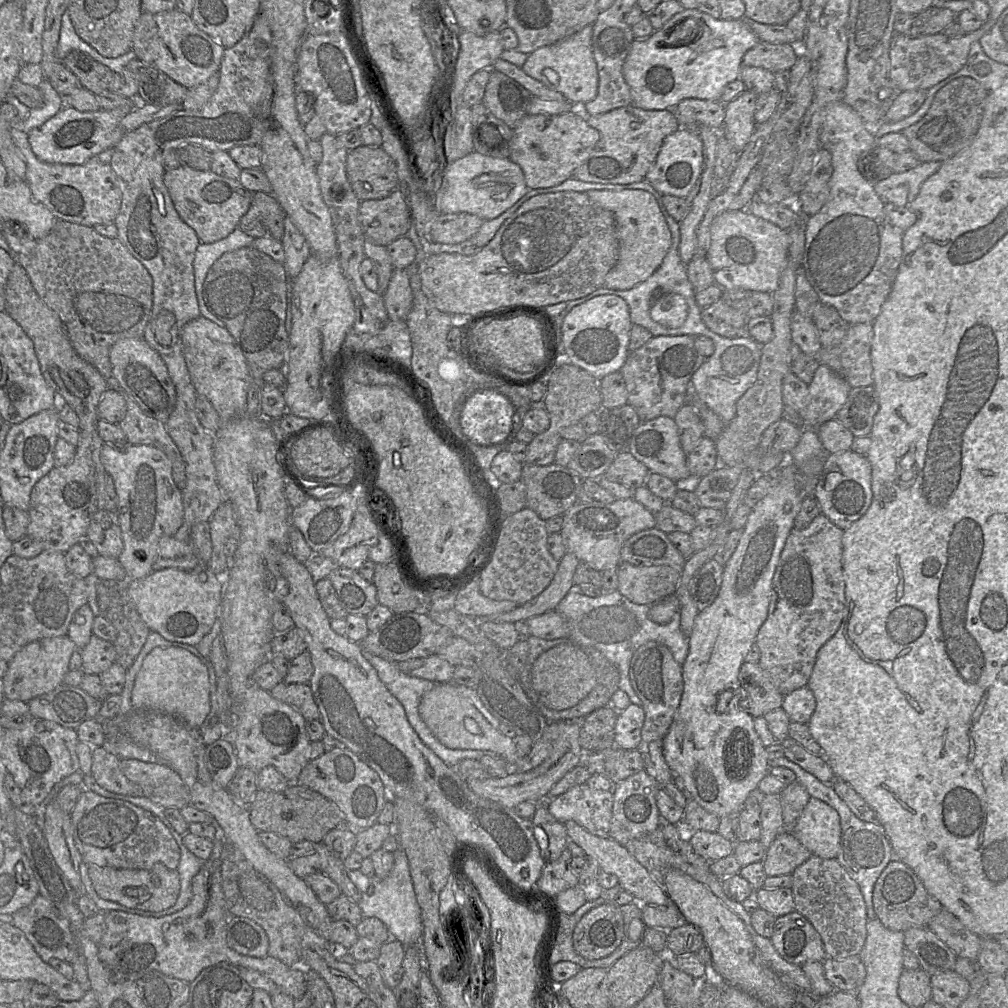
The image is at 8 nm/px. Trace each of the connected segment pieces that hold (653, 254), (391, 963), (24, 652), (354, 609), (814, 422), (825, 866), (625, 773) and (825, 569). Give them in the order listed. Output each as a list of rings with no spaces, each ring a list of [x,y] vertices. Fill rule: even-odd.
[[[625,189],[622,191],[590,190],[581,193],[587,193],[587,196],[593,203],[610,211],[615,220],[615,229],[619,245],[618,260],[606,275],[603,287],[613,290],[629,290],[648,279],[662,264],[672,241],[670,229],[655,197],[641,189]]]
[[[390,938],[382,944],[379,956],[375,961],[385,985],[391,989],[394,989],[401,981],[405,950],[406,946],[404,944],[395,938]]]
[[[68,635],[44,638],[25,645],[8,662],[8,670],[2,678],[4,698],[27,703],[54,690],[63,683],[69,671],[68,665],[74,650],[77,650],[76,645]]]
[[[338,567],[328,578],[348,614],[367,616],[378,605],[374,583],[366,580],[358,570]]]
[[[820,364],[809,384],[810,403],[804,411],[804,428],[817,429],[835,419],[844,406],[851,386],[830,367]]]
[[[811,856],[791,874],[795,910],[806,917],[821,936],[827,958],[859,955],[867,936],[867,913],[857,882],[836,858]]]
[[[617,746],[583,754],[583,764],[592,774],[601,774],[617,784],[645,769],[641,753]]]
[[[820,513],[806,528],[793,528],[781,553],[773,578],[768,617],[758,632],[756,645],[761,651],[759,665],[784,696],[807,686],[819,650],[834,636],[845,617],[843,534],[841,528]]]

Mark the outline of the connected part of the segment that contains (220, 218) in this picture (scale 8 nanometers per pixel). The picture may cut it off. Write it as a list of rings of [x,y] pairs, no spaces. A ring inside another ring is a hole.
[[[188,166],[165,170],[163,182],[180,218],[195,231],[200,243],[204,244],[219,241],[234,231],[241,217],[248,211],[253,196],[239,180]]]

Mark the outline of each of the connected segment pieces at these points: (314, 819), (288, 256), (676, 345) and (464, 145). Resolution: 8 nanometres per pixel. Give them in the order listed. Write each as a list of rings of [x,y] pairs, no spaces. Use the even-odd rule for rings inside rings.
[[[290,783],[282,792],[258,789],[247,805],[252,825],[258,831],[274,832],[287,837],[292,843],[308,840],[321,843],[324,836],[332,829],[344,825],[344,813],[330,800],[312,789],[298,783]]]
[[[287,215],[284,219],[284,235],[281,243],[285,253],[283,265],[286,274],[290,279],[294,279],[300,273],[312,251],[304,235]]]
[[[695,336],[652,337],[640,348],[629,352],[620,369],[628,392],[627,403],[636,410],[641,421],[660,416],[674,418],[690,399],[692,376],[707,358],[697,350]]]
[[[461,104],[453,114],[453,122],[445,137],[445,153],[449,163],[473,150],[471,108]]]

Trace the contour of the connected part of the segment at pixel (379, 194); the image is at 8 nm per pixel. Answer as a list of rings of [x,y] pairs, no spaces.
[[[361,145],[348,151],[346,173],[359,201],[383,199],[398,187],[395,164],[381,147]]]

